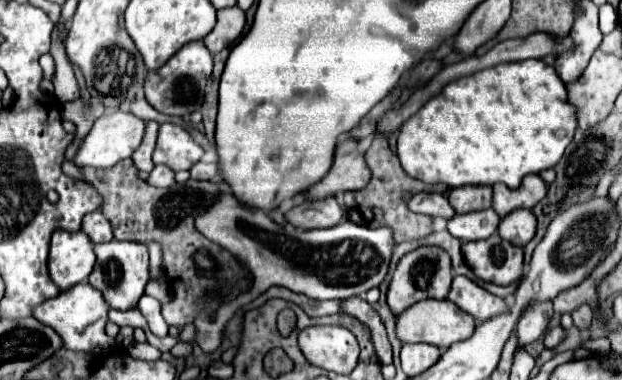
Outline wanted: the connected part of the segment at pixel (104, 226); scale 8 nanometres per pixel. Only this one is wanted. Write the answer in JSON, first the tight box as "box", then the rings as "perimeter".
{"box":[81,209,113,243],"perimeter":[[[97,209],[95,213],[87,213],[83,217],[83,227],[81,227],[89,239],[93,243],[105,243],[113,239],[113,231],[111,231],[111,223],[105,219],[105,215]]]}

